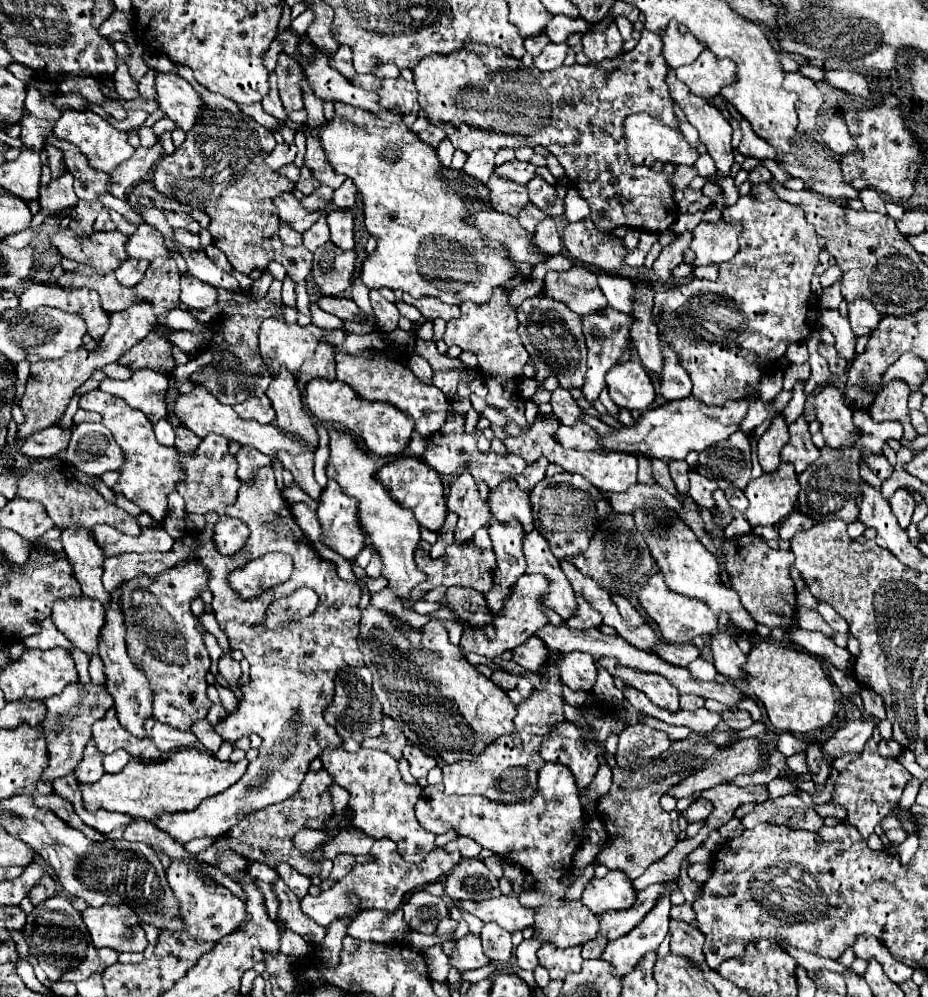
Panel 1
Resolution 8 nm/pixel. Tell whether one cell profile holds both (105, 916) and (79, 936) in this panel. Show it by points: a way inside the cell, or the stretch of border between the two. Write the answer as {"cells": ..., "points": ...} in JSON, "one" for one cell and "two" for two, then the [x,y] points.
{"cells":"two","points":[[81,912],[93,943],[99,949],[111,948],[120,952]]}

